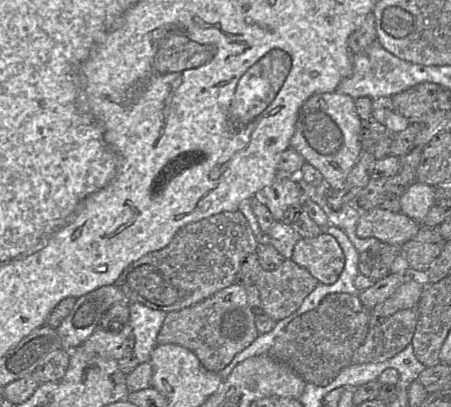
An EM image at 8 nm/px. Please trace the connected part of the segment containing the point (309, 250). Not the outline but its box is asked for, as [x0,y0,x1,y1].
[290,231,345,284]

